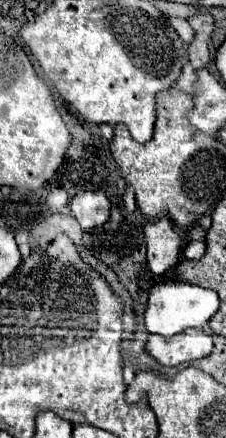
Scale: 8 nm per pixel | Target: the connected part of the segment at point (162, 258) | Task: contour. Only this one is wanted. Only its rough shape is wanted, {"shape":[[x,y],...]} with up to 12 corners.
{"shape":[[163,217],[143,227],[147,265],[163,275],[181,257],[181,239]]}

